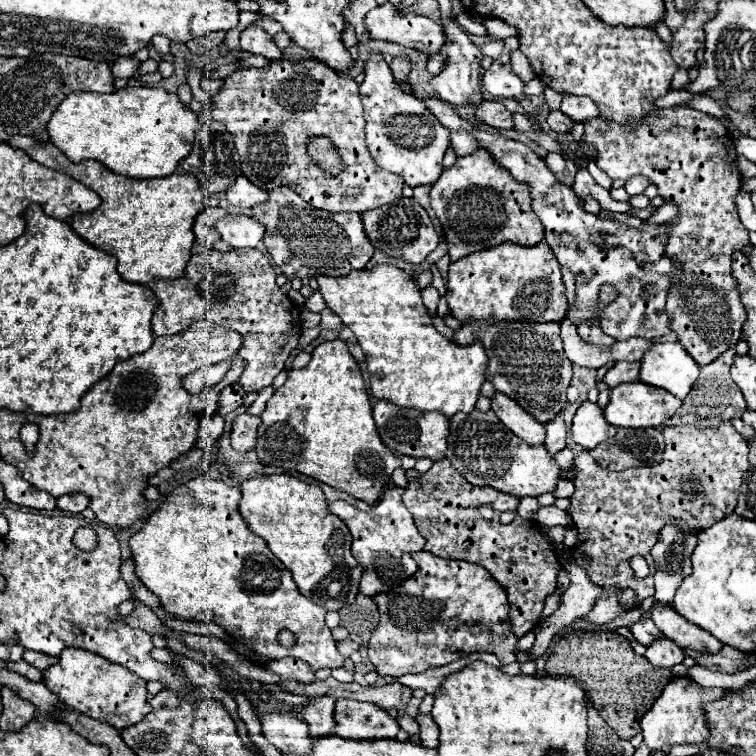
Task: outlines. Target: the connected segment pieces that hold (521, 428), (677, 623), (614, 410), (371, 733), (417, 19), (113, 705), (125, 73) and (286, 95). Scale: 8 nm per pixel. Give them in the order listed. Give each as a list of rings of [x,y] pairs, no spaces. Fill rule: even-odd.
[[[496,392],[496,396],[492,398],[492,410],[504,422],[504,426],[510,428],[524,442],[532,446],[544,444],[546,426],[540,424],[530,412],[524,412],[520,404],[516,404],[516,400],[504,396],[502,392]]]
[[[670,606],[654,610],[652,620],[664,632],[664,636],[674,640],[680,648],[692,648],[694,652],[702,654],[716,654],[722,648],[720,640],[716,640],[710,632],[704,632],[702,628],[690,624]]]
[[[640,382],[620,384],[610,390],[610,402],[604,410],[604,416],[610,424],[620,428],[654,428],[668,422],[680,408],[680,402],[682,400],[676,400],[676,396],[672,396],[670,392],[660,392],[660,388],[648,388]]]
[[[336,700],[336,736],[346,740],[396,738],[400,726],[376,704],[356,700]]]
[[[389,1],[368,12],[364,26],[376,40],[396,42],[424,54],[434,54],[444,44],[442,26],[414,12],[400,12]]]
[[[64,648],[60,660],[44,672],[44,684],[58,696],[64,706],[76,708],[90,718],[108,722],[118,730],[140,722],[148,712],[152,712],[146,680],[140,680],[136,674],[128,672],[128,668],[116,666],[104,656],[96,656],[88,650]]]
[[[126,56],[124,60],[116,60],[116,64],[110,66],[110,72],[112,72],[112,78],[132,78],[138,74],[138,68],[140,68],[140,62],[134,58],[134,56]]]
[[[276,60],[272,66],[264,68],[242,68],[230,74],[224,80],[222,90],[214,96],[212,114],[216,120],[222,120],[228,132],[234,138],[236,152],[240,154],[242,174],[248,176],[256,186],[266,192],[276,186],[290,186],[314,208],[328,212],[366,212],[384,204],[394,202],[402,196],[404,180],[392,172],[384,172],[370,156],[364,140],[364,116],[358,104],[358,84],[350,74],[338,74],[318,60]],[[312,136],[328,136],[336,142],[342,160],[344,172],[340,176],[326,176],[306,154],[306,140]]]

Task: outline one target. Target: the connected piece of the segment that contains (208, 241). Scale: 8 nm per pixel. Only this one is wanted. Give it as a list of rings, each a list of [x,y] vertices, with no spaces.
[[[202,208],[198,214],[196,214],[196,220],[194,220],[194,234],[196,234],[196,240],[206,246],[206,248],[214,248],[214,242],[220,238],[220,234],[216,232],[216,220],[224,218],[228,212],[226,208]]]

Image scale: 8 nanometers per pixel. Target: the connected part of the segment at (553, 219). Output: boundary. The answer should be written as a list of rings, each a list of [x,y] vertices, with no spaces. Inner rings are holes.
[[[426,100],[426,106],[448,130],[472,132],[480,140],[480,146],[490,150],[498,164],[508,168],[516,180],[530,184],[532,208],[546,228],[546,242],[554,250],[560,266],[568,268],[576,276],[576,298],[572,308],[566,312],[566,318],[574,326],[584,320],[598,318],[600,328],[616,340],[628,340],[632,336],[660,338],[672,332],[668,328],[668,312],[664,304],[668,300],[668,288],[672,288],[674,276],[680,272],[680,264],[664,256],[664,232],[660,232],[660,228],[668,228],[668,224],[644,220],[640,228],[630,228],[614,218],[602,220],[598,214],[586,212],[576,192],[560,182],[546,168],[544,160],[526,144],[474,130],[468,120],[460,118],[452,106],[442,100]],[[604,284],[612,284],[618,290],[618,298],[600,308],[598,294]]]

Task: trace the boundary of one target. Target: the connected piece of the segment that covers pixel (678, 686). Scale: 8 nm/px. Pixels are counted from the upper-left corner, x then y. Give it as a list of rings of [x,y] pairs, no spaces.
[[[688,676],[670,680],[666,684],[666,688],[662,690],[660,698],[654,702],[654,706],[640,720],[644,744],[650,746],[652,750],[662,750],[666,746],[694,744],[694,742],[702,742],[702,740],[710,738],[706,712],[702,706],[706,702],[720,700],[720,696],[724,696],[724,694],[726,694],[724,688],[704,688],[704,686],[696,684],[694,680],[690,680]]]

